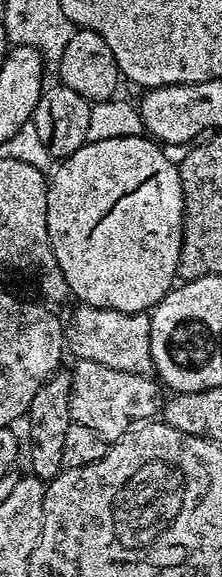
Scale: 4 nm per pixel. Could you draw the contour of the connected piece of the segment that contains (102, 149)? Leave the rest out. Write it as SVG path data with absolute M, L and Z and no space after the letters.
M148 135L109 138L107 141L87 142L75 154L56 165L57 173L48 181L47 194L47 230L49 231L49 245L57 259L59 270L63 270L63 278L67 278L70 293L83 304L99 306L100 308L114 308L120 312L149 312L169 293L178 279L177 267L181 253L181 235L185 221L185 207L183 206L183 186L178 165L168 160L165 148L154 142Z

